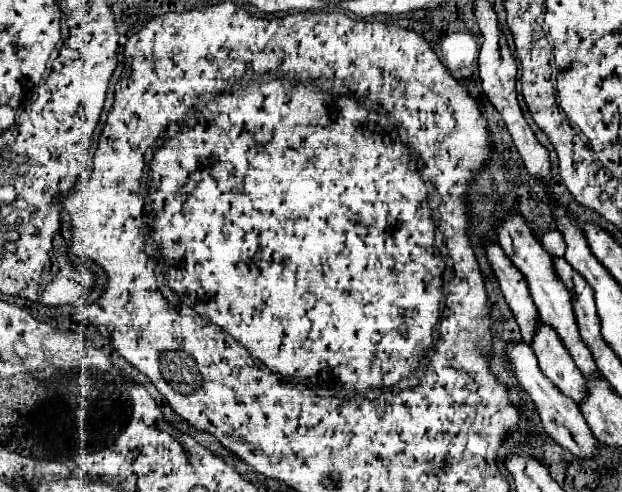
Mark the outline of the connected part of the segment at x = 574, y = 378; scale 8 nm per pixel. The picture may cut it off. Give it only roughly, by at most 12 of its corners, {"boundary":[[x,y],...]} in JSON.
{"boundary":[[540,323],[532,349],[540,371],[574,403],[588,395],[556,331]]}

